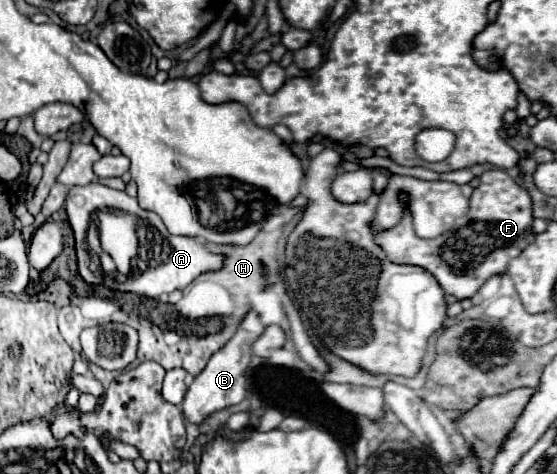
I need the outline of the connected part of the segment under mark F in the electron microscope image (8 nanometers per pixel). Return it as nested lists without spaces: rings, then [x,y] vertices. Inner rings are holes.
[[[487,170],[469,198],[469,212],[457,220],[453,230],[433,240],[423,240],[415,234],[411,218],[405,214],[395,228],[375,232],[375,244],[383,248],[393,264],[415,264],[429,270],[447,294],[463,300],[473,298],[491,276],[507,272],[507,264],[535,240],[531,224],[533,200],[529,190],[519,186],[505,170]]]

